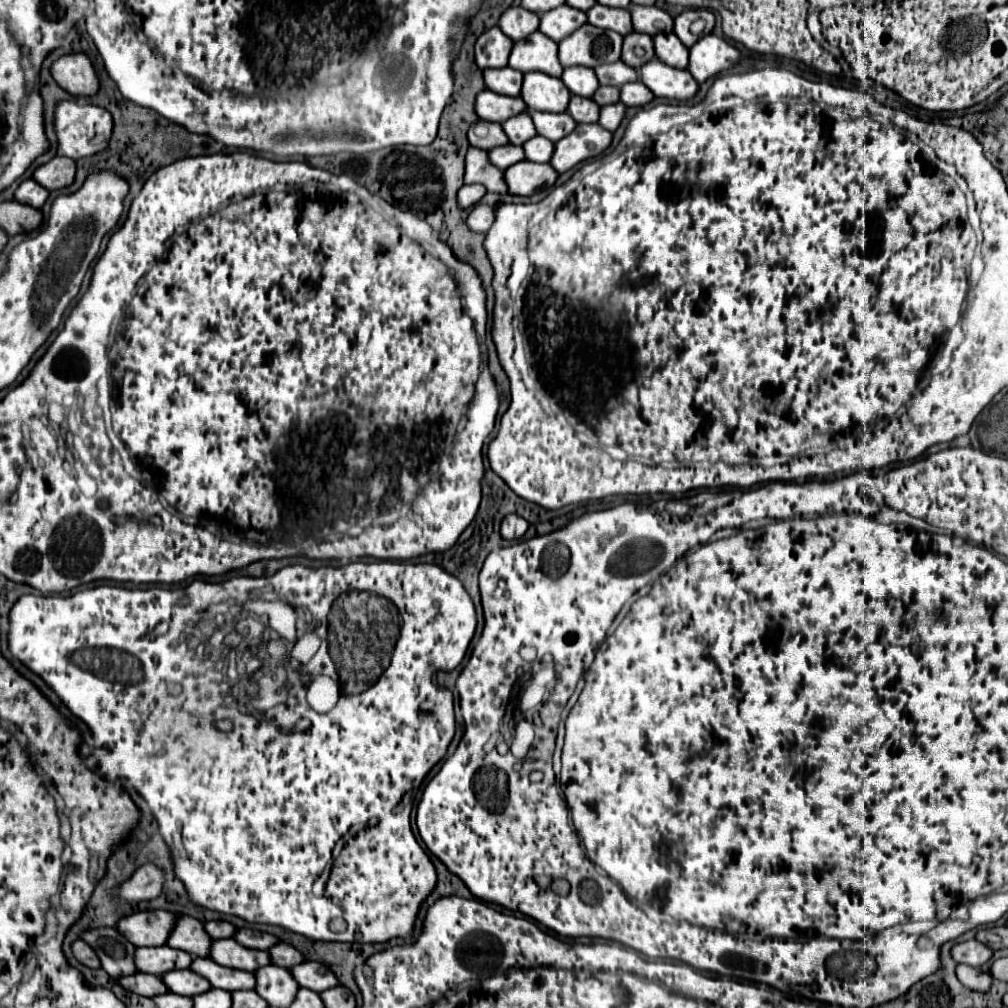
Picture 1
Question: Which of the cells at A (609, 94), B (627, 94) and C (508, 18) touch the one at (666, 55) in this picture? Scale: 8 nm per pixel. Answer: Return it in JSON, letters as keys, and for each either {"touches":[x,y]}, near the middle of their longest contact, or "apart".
{"A":"apart","B":"apart","C":"apart"}

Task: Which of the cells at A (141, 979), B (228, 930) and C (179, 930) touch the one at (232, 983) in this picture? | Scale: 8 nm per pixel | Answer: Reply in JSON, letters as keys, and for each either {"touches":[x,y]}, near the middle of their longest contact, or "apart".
{"A":"apart","B":"apart","C":{"touches":[201,957]}}

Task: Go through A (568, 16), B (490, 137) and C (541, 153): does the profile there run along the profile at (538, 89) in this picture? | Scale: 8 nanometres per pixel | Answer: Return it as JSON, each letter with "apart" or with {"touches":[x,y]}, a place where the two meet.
{"A":"apart","B":"apart","C":"apart"}

